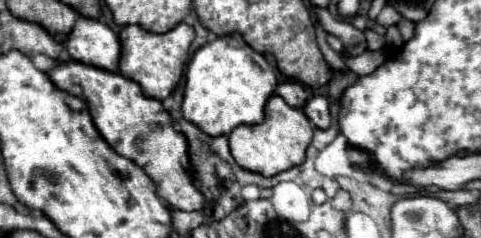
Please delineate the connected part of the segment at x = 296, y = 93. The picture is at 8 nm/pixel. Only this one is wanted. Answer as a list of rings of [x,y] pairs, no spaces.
[[[284,81],[276,87],[274,93],[280,95],[282,99],[286,99],[286,103],[290,103],[290,107],[298,107],[298,109],[302,109],[308,101],[308,89],[298,81]]]

